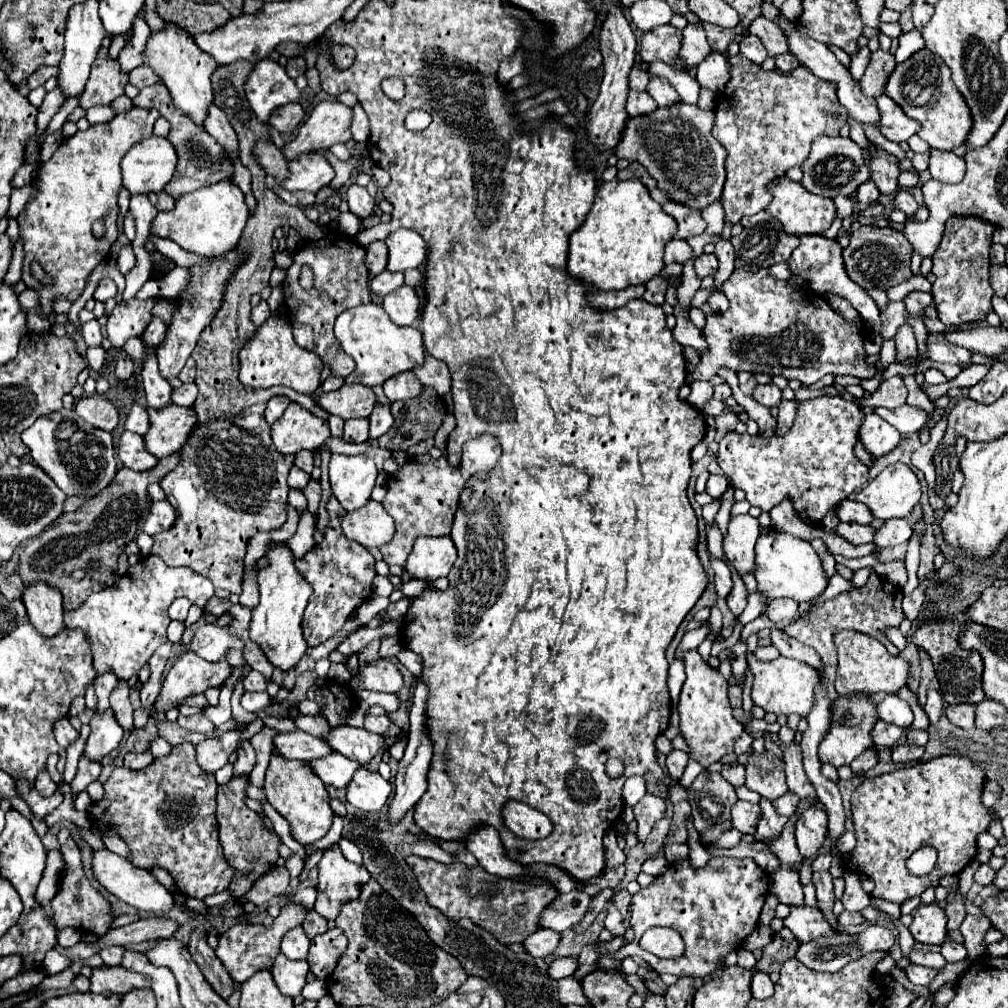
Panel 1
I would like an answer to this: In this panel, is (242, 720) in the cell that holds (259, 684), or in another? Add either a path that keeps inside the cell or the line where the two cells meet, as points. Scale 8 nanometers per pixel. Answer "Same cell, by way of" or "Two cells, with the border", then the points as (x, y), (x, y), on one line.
Two cells, with the border (246, 691), (243, 686), (243, 680), (245, 680), (245, 676), (247, 676), (249, 672), (253, 671)

